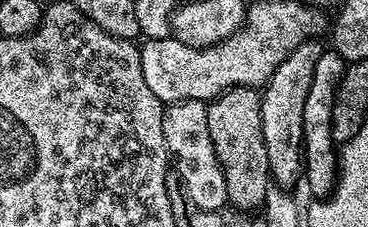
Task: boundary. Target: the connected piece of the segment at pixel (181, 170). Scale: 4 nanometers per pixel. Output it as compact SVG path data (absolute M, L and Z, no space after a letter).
M198 100L167 103L164 107L162 132L174 173L182 180L190 200L194 200L194 204L203 210L223 211L228 206L226 178L222 176L222 168L210 140L207 105Z

